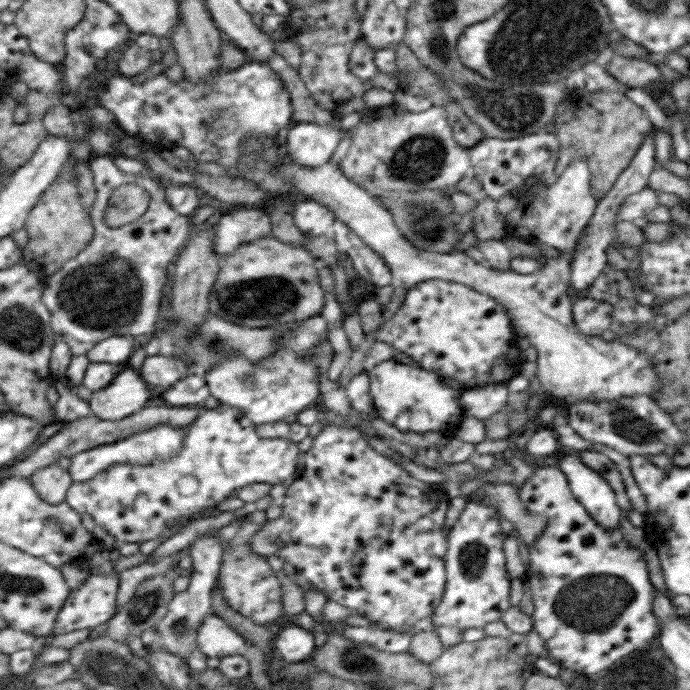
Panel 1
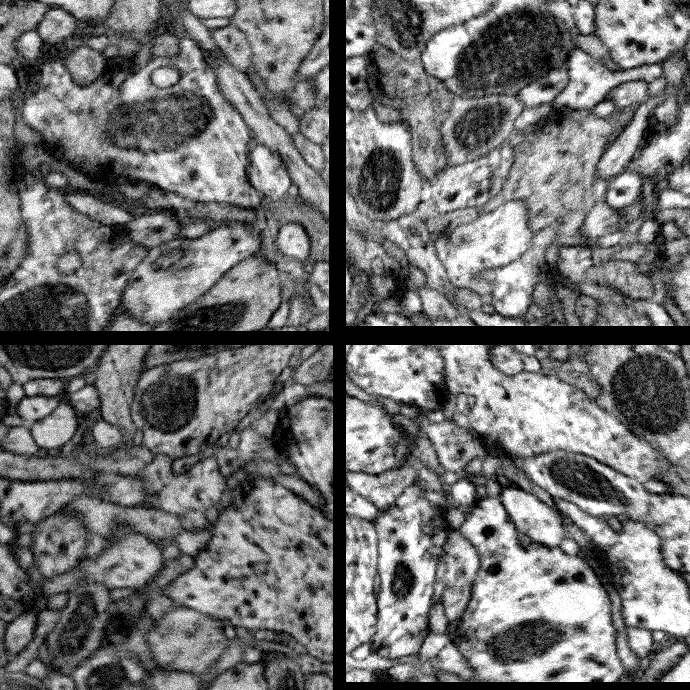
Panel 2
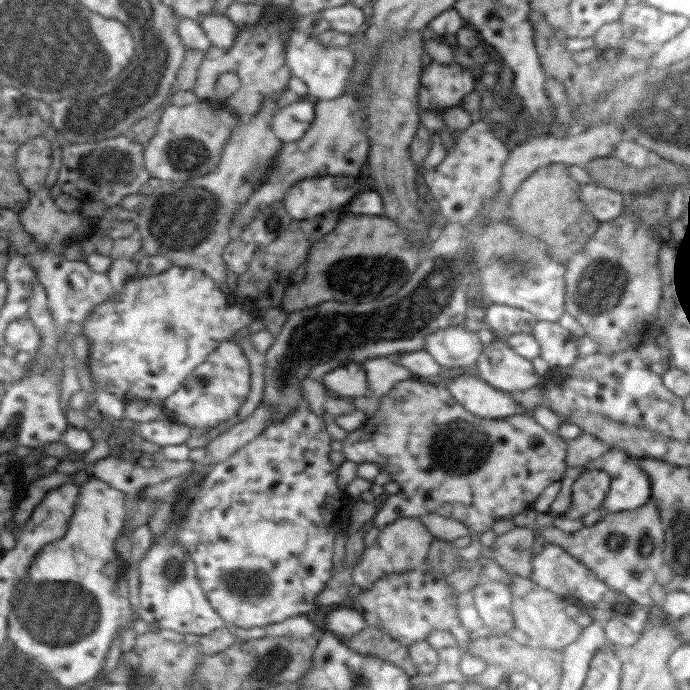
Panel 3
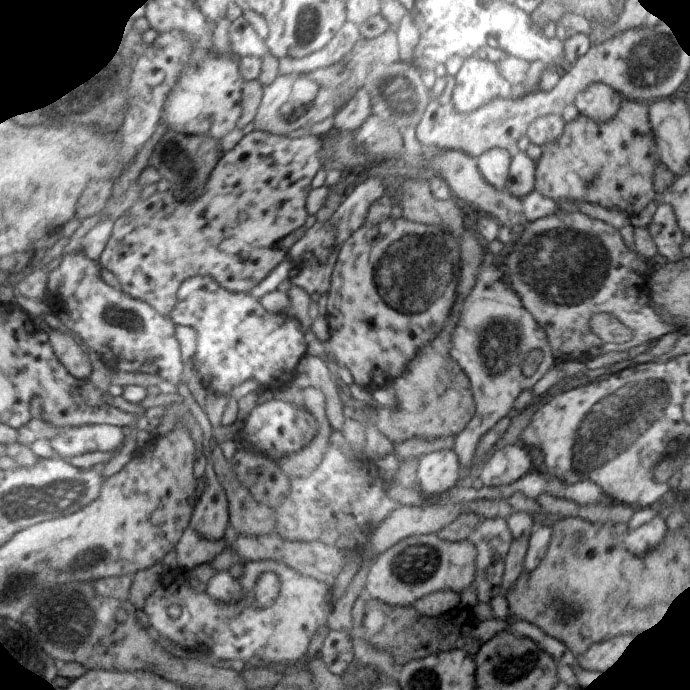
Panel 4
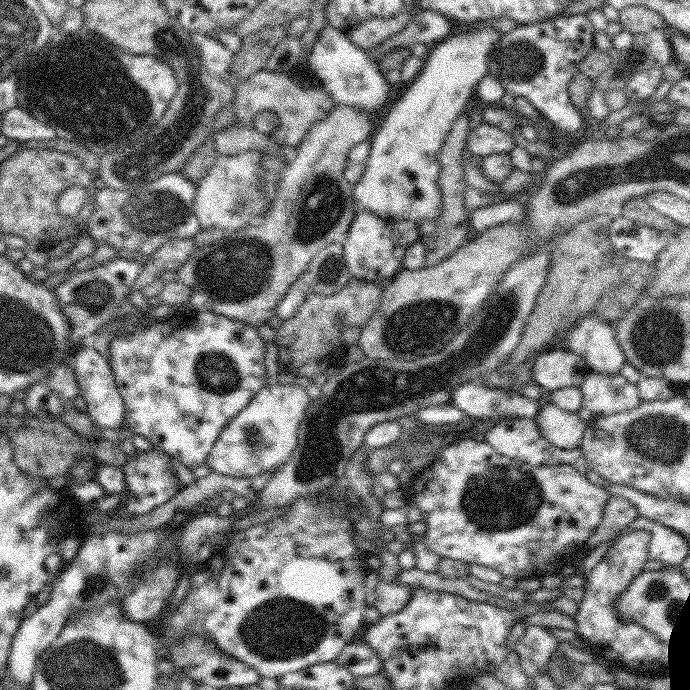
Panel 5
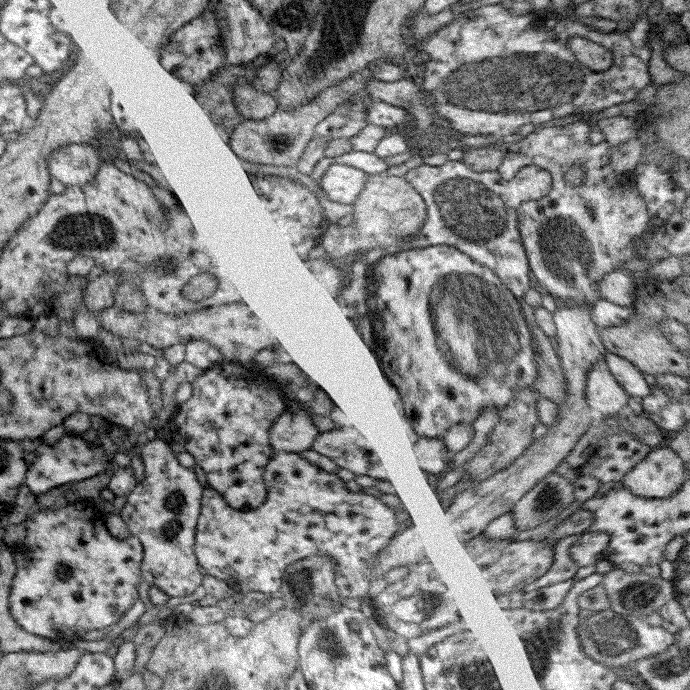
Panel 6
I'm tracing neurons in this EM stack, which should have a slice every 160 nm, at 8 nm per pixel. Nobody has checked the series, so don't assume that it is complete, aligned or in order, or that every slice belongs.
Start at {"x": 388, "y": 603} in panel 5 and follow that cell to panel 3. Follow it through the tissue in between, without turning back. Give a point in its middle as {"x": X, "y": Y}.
{"x": 401, "y": 547}

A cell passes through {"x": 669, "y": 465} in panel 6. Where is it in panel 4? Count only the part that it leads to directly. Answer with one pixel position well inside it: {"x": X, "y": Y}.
{"x": 476, "y": 81}

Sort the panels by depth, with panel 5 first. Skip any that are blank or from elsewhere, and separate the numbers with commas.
5, 3, 1, 2, 4, 6

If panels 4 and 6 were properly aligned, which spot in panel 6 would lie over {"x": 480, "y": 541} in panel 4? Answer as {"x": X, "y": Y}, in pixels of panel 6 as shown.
{"x": 339, "y": 111}

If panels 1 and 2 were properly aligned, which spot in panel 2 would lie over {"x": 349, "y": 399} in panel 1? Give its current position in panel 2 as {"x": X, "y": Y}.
{"x": 263, "y": 431}

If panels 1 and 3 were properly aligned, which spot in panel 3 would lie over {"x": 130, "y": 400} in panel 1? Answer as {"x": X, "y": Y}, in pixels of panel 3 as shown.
{"x": 496, "y": 368}

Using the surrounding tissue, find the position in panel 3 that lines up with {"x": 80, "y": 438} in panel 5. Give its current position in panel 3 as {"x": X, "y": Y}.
{"x": 30, "y": 394}

